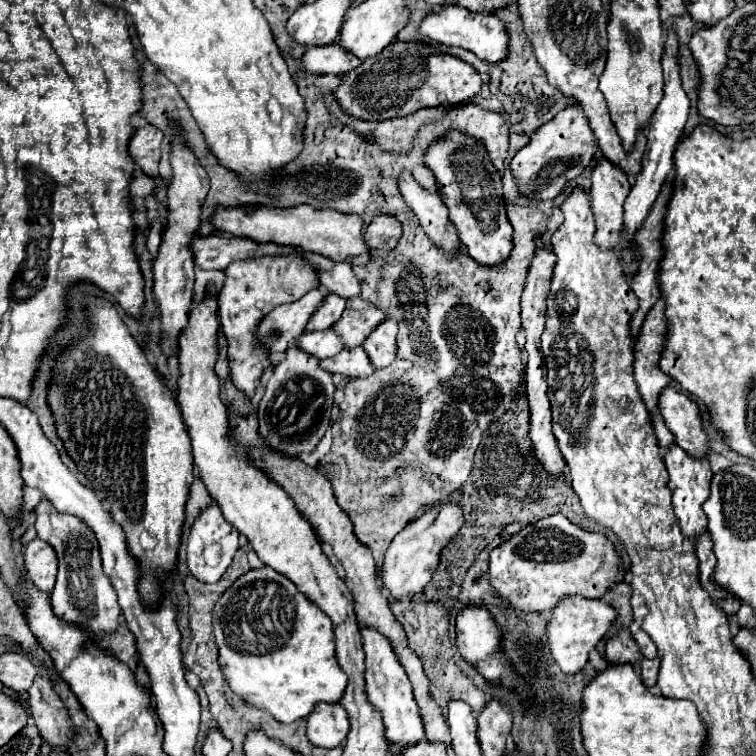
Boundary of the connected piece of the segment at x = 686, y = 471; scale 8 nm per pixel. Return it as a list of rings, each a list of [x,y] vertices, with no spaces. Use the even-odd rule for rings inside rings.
[[[672,446],[668,450],[668,454],[664,456],[666,468],[668,468],[668,488],[672,490],[672,506],[674,506],[674,514],[680,522],[680,532],[686,540],[696,542],[696,538],[700,534],[706,532],[706,514],[702,510],[702,504],[710,498],[710,480],[712,480],[712,472],[708,466],[708,460],[694,460],[688,454],[684,454],[684,450],[680,450],[680,446]]]

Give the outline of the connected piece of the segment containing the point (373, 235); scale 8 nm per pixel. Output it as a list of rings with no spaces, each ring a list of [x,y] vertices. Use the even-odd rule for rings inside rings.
[[[388,214],[376,216],[366,228],[366,240],[372,250],[392,250],[402,238],[402,224]]]

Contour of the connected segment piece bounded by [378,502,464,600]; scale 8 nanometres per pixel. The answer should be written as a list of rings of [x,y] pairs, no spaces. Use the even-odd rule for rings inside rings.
[[[448,502],[448,504],[436,504],[430,512],[426,512],[424,516],[410,522],[404,530],[400,530],[384,554],[384,564],[378,574],[382,588],[388,590],[390,596],[396,600],[422,592],[438,568],[440,552],[446,548],[446,542],[454,534],[458,534],[462,522],[464,522],[462,508]]]

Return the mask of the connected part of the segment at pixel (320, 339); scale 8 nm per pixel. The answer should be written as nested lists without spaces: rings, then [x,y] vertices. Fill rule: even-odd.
[[[314,330],[314,332],[304,332],[294,340],[294,346],[300,348],[306,354],[312,354],[314,358],[330,358],[334,356],[344,344],[332,330]]]

